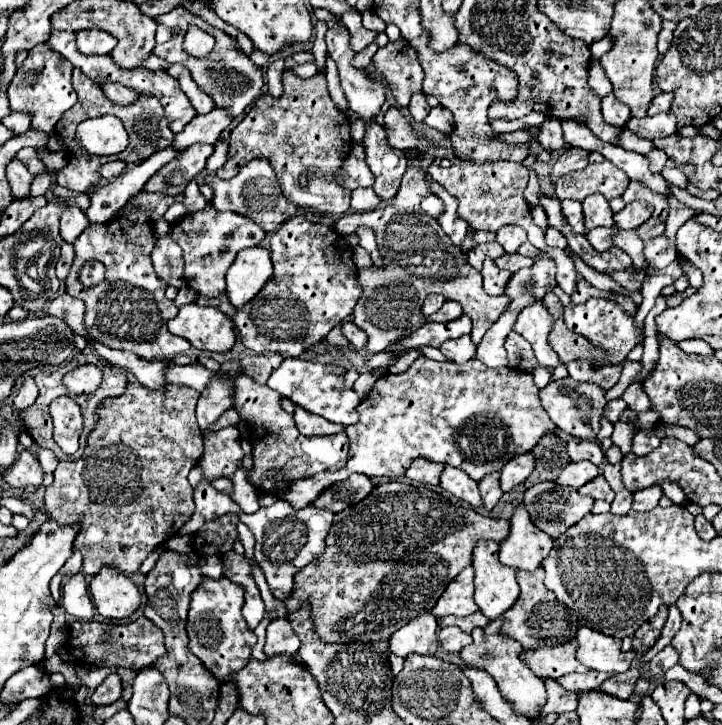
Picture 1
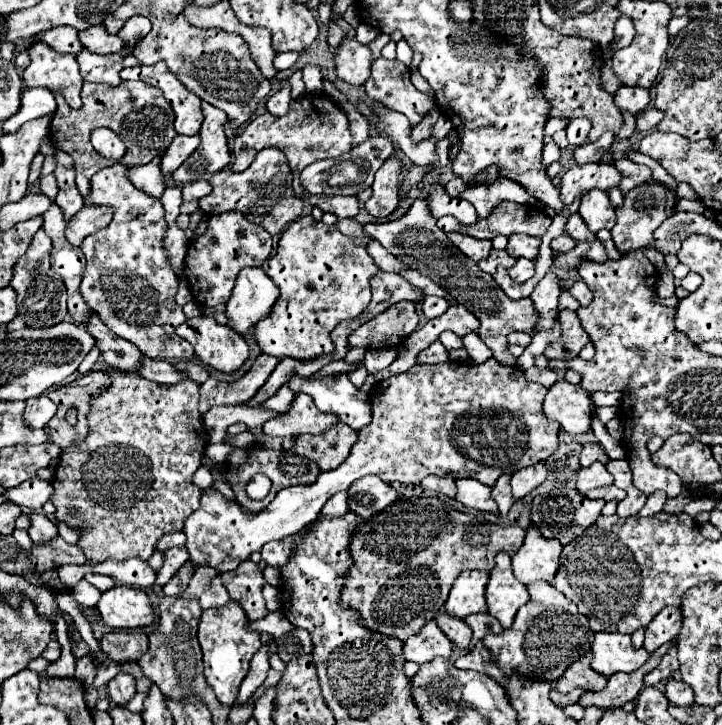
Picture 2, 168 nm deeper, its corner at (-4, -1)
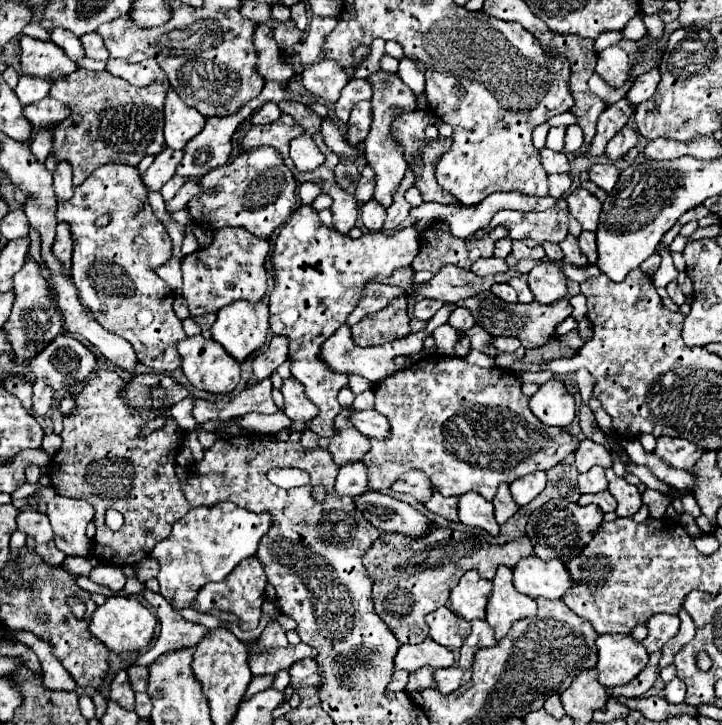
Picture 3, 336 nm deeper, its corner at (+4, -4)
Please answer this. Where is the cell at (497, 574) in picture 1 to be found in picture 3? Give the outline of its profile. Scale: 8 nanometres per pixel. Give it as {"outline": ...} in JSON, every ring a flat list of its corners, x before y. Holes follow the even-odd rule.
{"outline":[[500,566,492,582,494,582,494,590,488,598,486,622,492,626,496,640,502,640,516,620,536,616,538,608,536,608,534,598,516,592,512,584,510,568]]}

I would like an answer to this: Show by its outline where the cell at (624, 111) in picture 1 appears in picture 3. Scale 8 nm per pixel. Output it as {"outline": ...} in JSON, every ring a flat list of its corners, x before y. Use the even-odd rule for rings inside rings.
{"outline":[[658,66,652,68,650,72,638,76,638,78,634,80,632,88,628,90,630,102,632,102,632,104,640,104,640,102,652,98,652,94,654,94,658,82,660,82,660,70,658,70]]}

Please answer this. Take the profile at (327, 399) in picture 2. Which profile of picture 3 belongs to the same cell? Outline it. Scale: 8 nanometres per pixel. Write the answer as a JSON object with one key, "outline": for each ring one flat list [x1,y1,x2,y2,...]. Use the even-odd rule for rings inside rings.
{"outline":[[364,410,364,412,354,412,350,416,352,424,356,428,360,428,362,434,370,436,370,438,376,438,376,440,386,440,388,438,388,418,382,416,380,412,376,410]]}

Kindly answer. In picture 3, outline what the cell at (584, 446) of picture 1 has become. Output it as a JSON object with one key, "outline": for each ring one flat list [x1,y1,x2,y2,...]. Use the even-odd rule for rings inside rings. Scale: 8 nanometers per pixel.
{"outline":[[582,440,580,448,576,450,576,468,578,472,588,472,592,466,612,468,610,450,592,440]]}

